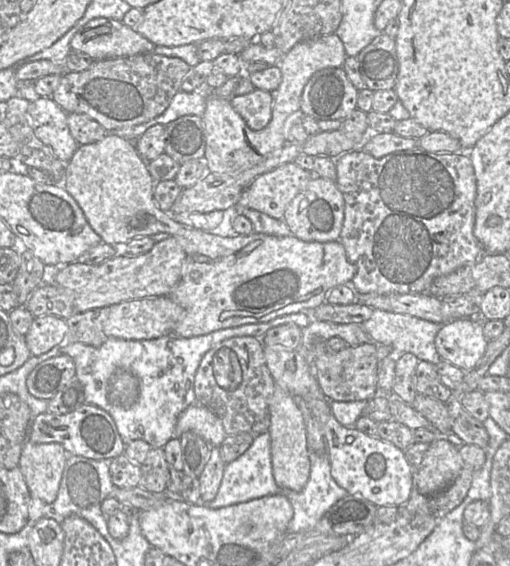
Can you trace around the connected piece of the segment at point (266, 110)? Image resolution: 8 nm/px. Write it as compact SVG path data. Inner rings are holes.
M254 89L252 92L234 97L230 101L234 110L253 131L264 129L272 117L272 93Z

